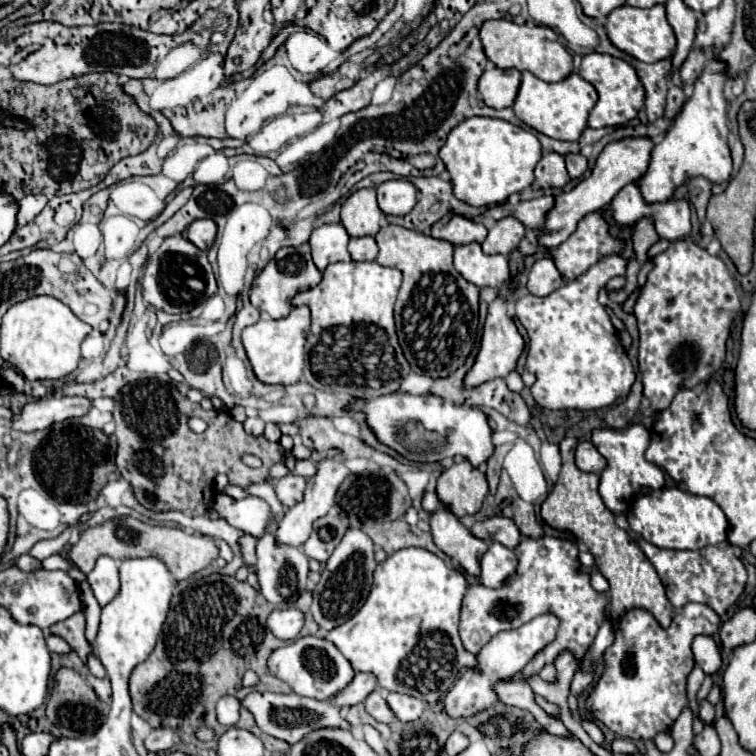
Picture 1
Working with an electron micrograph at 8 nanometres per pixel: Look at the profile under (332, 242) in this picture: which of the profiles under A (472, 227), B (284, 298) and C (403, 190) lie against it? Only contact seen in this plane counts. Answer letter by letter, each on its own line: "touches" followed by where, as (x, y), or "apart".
A: apart
B: touches (313, 260)
C: apart

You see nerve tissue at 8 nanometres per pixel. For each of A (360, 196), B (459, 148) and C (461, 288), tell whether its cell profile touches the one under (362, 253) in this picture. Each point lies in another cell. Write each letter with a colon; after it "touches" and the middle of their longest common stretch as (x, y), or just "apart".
A: touches (362, 236)
B: apart
C: touches (377, 247)

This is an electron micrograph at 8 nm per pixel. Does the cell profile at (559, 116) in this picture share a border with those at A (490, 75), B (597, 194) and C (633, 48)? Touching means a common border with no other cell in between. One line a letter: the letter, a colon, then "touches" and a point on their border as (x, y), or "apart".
A: touches (518, 90)
B: apart
C: apart

